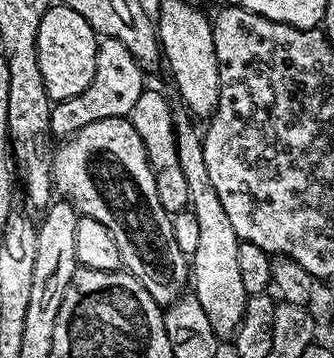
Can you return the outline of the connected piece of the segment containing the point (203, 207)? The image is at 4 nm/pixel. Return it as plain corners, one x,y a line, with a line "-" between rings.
184,110
173,111
172,121
176,131
178,164
182,166
182,176
186,178
188,187
188,203
191,212
198,218
198,250
194,250
190,257
194,295
198,302
202,302
202,310
206,310
206,318
210,318
210,326
214,326
217,338
231,341
235,337
236,327
242,322
248,301
246,286
242,286
242,266
238,266
238,246
242,241
210,182
210,173
206,171
204,141
201,129
196,129
197,121

